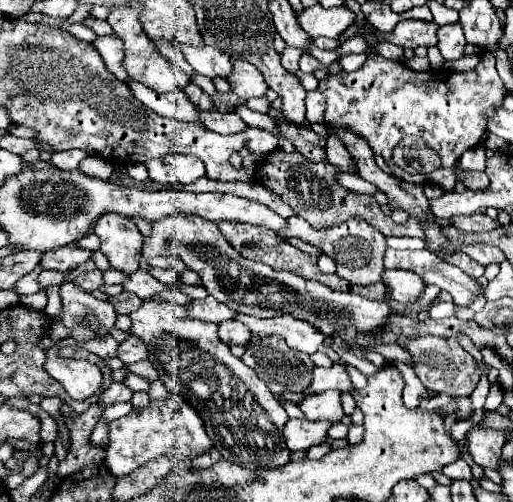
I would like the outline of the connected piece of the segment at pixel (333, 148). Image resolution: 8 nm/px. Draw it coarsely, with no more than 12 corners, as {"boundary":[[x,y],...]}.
{"boundary":[[338,137],[326,139],[328,163],[348,173],[358,173]]}

